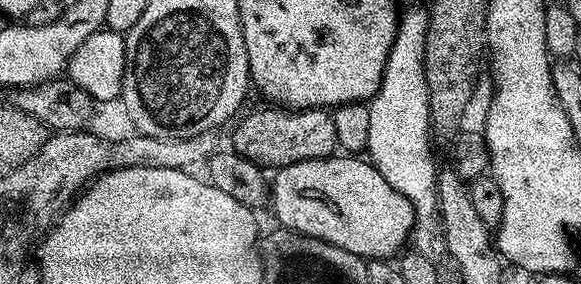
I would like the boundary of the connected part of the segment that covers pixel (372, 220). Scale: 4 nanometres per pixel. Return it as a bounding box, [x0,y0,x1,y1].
[271,157,415,260]

